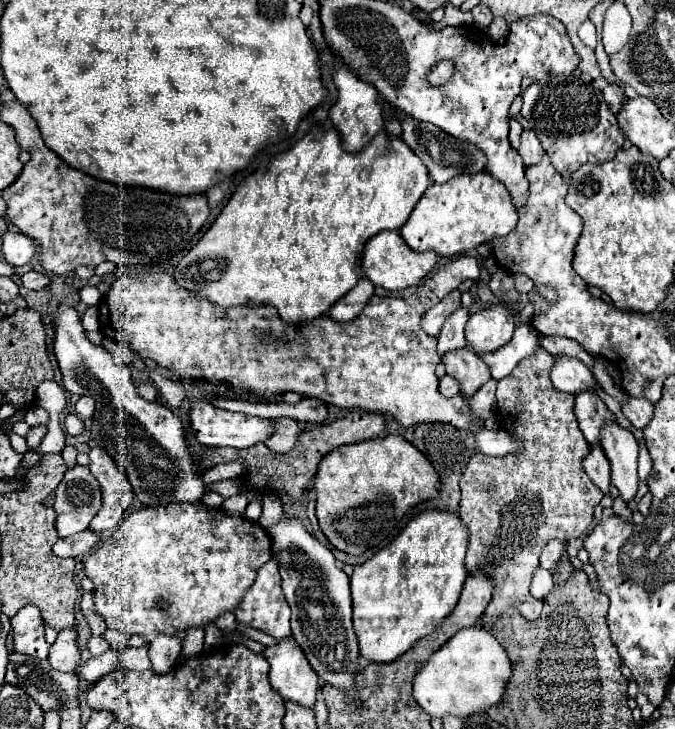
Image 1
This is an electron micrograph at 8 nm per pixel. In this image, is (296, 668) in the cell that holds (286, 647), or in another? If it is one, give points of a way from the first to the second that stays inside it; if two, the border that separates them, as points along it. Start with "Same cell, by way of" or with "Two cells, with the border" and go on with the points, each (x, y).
Same cell, by way of (286, 659)

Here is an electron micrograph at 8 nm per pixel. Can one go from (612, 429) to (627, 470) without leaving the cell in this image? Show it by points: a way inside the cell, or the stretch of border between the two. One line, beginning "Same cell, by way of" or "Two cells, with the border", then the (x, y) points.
Same cell, by way of (622, 445)

